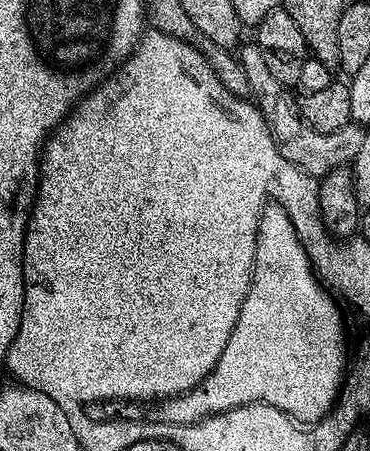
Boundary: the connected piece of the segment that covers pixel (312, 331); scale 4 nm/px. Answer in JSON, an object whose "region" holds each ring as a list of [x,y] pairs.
{"region":[[[275,202],[265,203],[258,222],[252,281],[242,302],[238,322],[230,338],[226,338],[226,350],[222,350],[222,358],[218,358],[210,374],[206,374],[204,381],[195,388],[182,392],[179,396],[149,403],[147,419],[154,424],[199,424],[211,416],[233,412],[247,404],[265,404],[282,410],[291,420],[305,426],[317,424],[336,392],[336,376],[340,376],[341,347],[346,333],[346,320],[341,309],[336,308],[337,301],[324,300],[324,296],[320,296],[324,288],[325,285],[313,268],[308,252],[282,206]]]}

